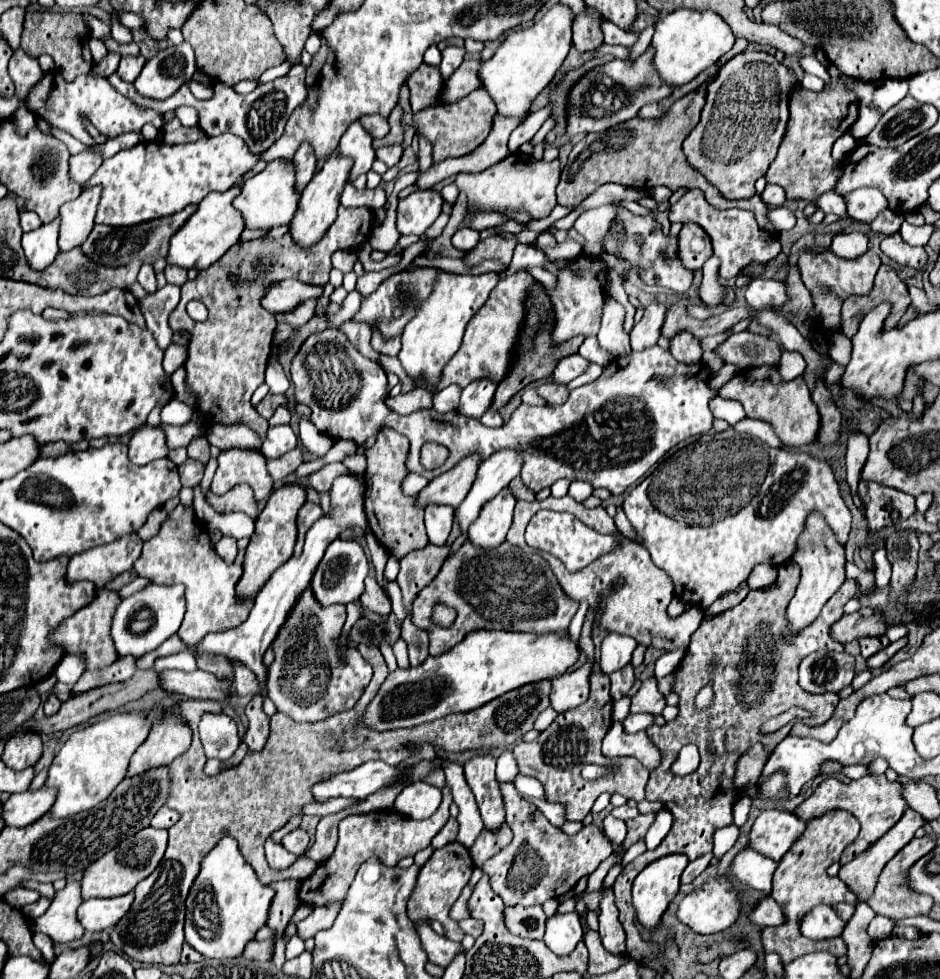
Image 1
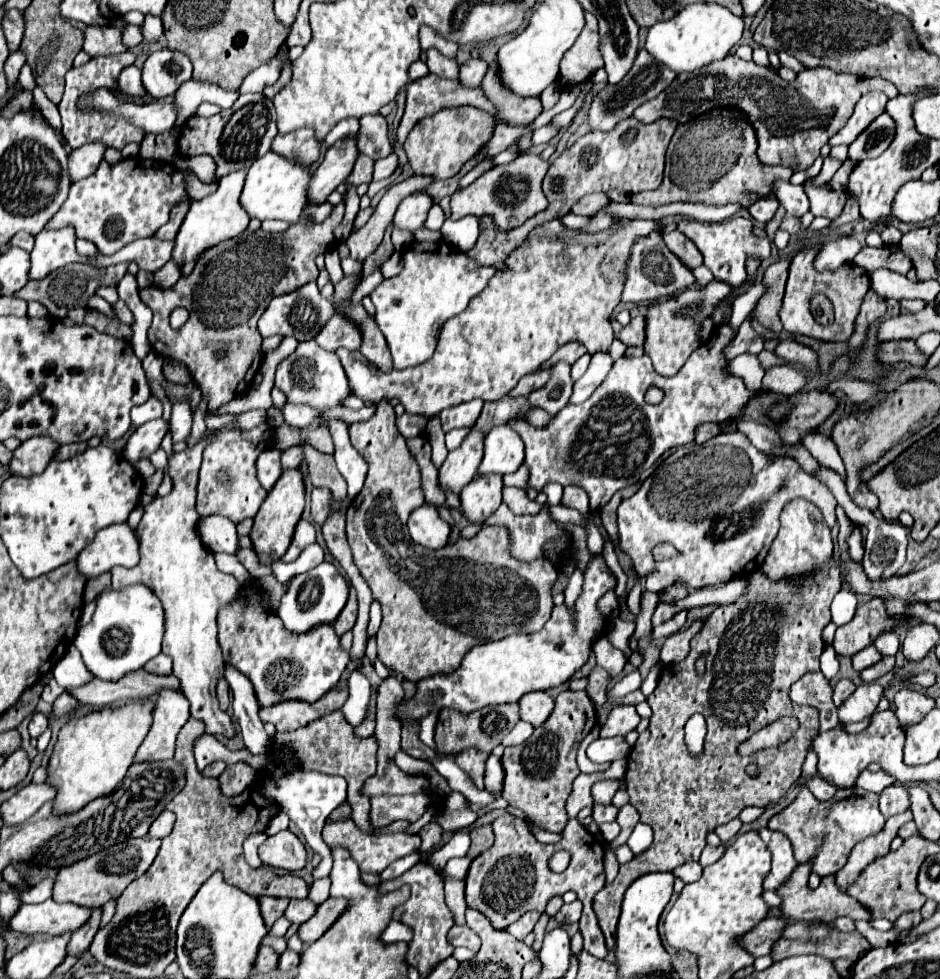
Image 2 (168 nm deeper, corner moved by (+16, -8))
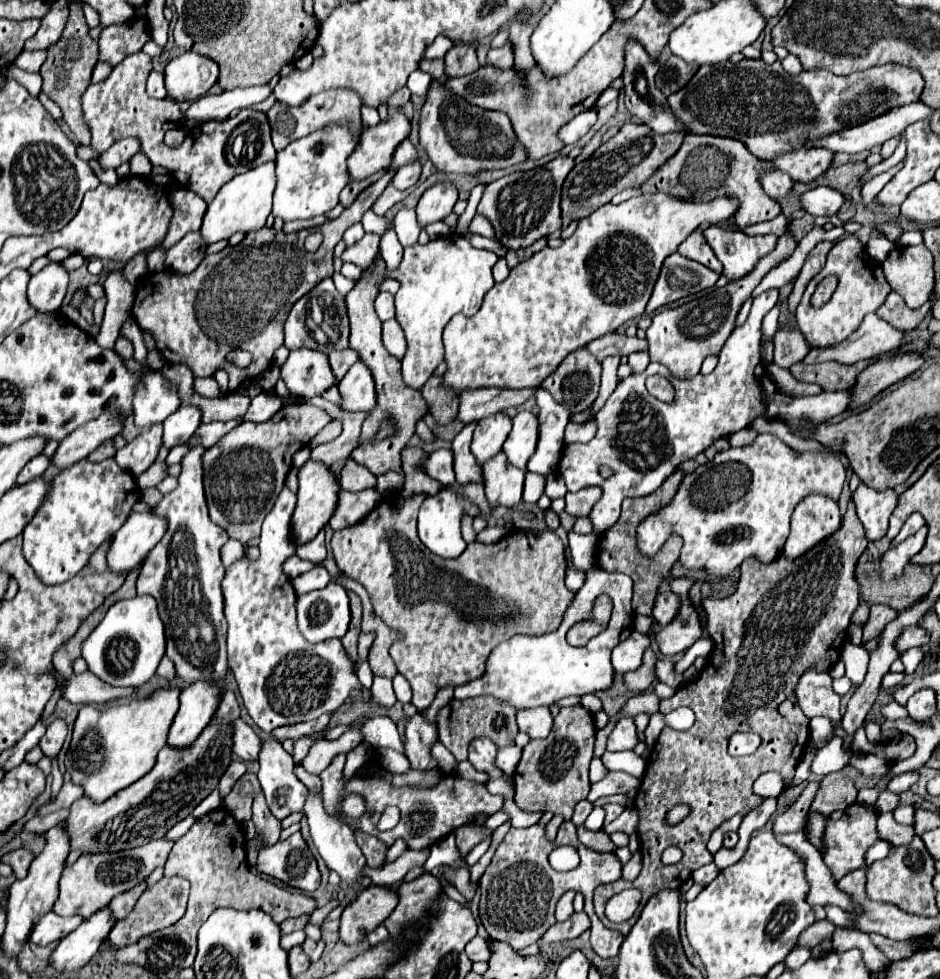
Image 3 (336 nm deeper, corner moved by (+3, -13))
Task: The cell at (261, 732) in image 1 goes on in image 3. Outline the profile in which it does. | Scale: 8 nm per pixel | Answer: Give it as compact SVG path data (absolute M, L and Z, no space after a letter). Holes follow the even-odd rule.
M245 773L231 789L229 797L223 799L225 807L235 815L237 821L247 821L251 819L251 807L255 795L261 791L259 779L255 773Z

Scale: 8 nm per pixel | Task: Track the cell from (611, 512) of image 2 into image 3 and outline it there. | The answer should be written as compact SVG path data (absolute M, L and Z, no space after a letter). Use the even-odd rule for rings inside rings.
M675 471L671 477L665 479L665 483L655 493L651 493L647 497L637 497L637 499L625 499L623 501L623 511L621 511L621 517L619 517L617 525L607 529L599 537L599 549L601 551L597 551L597 563L607 571L619 571L619 573L625 573L625 575L629 575L633 579L633 611L635 611L635 615L651 615L659 585L665 579L669 579L669 573L671 573L673 565L679 561L679 553L681 553L681 537L671 537L663 545L661 553L657 553L657 557L641 555L639 549L637 549L637 543L635 543L635 527L653 509L661 509L661 505L669 503L669 497L673 497L673 493L677 491L677 485L679 485L681 477L683 477L683 473Z

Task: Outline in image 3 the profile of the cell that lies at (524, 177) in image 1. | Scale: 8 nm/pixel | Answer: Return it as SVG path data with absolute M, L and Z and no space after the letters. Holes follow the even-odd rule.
M559 155L543 167L511 173L487 185L477 207L477 213L491 221L501 245L505 245L507 249L521 249L533 245L539 237L551 235L553 231L561 229L559 195L561 185L567 173L573 169L573 165L575 163L571 157Z

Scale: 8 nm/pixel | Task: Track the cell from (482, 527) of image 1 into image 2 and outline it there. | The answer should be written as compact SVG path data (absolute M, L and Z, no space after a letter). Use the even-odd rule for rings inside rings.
M476 476L460 492L464 516L472 524L482 524L502 502L502 476Z

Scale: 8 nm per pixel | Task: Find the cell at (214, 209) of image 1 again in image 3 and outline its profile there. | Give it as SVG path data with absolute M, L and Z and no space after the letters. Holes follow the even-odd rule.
M273 161L259 165L257 169L251 169L247 173L241 173L241 175L233 177L229 183L225 183L221 187L221 191L217 193L217 197L207 205L207 213L203 217L201 237L203 237L205 245L229 239L233 233L249 233L249 231L263 229L265 221L271 213L273 185L275 185Z

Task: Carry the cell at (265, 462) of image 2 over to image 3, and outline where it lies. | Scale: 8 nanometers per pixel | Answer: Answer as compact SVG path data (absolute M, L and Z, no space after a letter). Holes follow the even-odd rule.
M285 485L275 507L263 521L261 557L257 561L241 559L231 565L223 579L225 619L229 623L227 653L229 667L237 679L243 703L251 719L267 733L281 725L313 721L323 713L335 713L349 693L361 687L355 675L355 661L339 639L309 643L297 629L295 591L281 563L295 555L291 537L291 513L295 493Z

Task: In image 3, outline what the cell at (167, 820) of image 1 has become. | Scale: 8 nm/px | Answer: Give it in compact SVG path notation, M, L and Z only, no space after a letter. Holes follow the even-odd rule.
M189 815L189 817L185 817L181 823L173 825L173 827L167 831L167 839L171 839L171 841L177 841L179 837L183 837L183 835L185 835L185 833L191 829L193 821L195 821L195 817L193 817L193 815Z

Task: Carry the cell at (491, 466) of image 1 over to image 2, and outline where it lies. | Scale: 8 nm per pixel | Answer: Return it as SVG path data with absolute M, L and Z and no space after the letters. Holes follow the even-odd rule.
M510 424L494 426L486 436L478 474L512 474L524 462L524 442Z

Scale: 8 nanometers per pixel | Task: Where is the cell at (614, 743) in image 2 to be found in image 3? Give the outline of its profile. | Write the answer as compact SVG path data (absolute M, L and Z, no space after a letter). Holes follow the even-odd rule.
M605 751L601 759L603 759L603 765L611 771L625 771L633 777L643 777L645 759L635 755L635 751L617 751L617 753Z

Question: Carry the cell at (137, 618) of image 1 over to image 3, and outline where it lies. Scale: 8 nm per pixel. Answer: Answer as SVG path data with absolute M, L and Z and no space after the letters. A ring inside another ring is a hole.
M137 595L133 599L115 601L107 609L105 619L83 643L83 659L87 661L89 671L115 687L139 687L147 683L155 675L163 655L165 627L159 617L157 601L151 595Z

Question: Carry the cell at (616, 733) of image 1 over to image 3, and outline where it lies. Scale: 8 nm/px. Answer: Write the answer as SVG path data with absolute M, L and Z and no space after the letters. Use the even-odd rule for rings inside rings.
M593 757L591 759L591 767L589 767L589 775L591 775L591 783L595 783L595 781L601 781L605 775L609 773L609 769L601 763L601 759L599 757Z

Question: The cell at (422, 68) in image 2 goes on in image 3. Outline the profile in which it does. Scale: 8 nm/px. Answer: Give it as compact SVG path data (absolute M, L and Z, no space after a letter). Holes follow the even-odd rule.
M417 69L417 71L413 71L413 73L409 75L407 87L409 87L409 91L411 91L413 95L421 95L421 97L425 97L427 91L429 91L429 87L431 87L431 83L433 83L433 77L431 77L429 73Z

